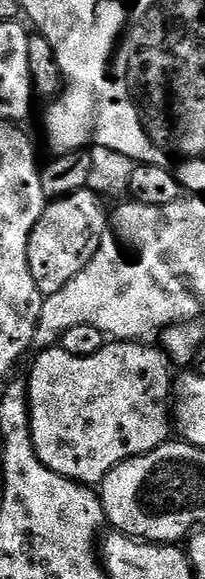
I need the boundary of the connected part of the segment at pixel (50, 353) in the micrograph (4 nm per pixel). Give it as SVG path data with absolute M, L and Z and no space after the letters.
M108 342L105 343L102 350L98 350L98 354L90 354L86 358L66 354L66 350L62 350L59 346L43 349L39 353L40 357L33 362L32 369L29 370L28 377L26 377L30 434L32 435L32 445L36 451L36 456L50 470L54 470L54 474L62 474L70 480L76 480L79 484L99 486L104 481L105 474L114 470L122 462L146 454L157 448L159 444L168 443L170 439L170 397L174 376L172 372L168 373L170 364L165 353L159 347L147 348L146 345L147 343L144 342Z

